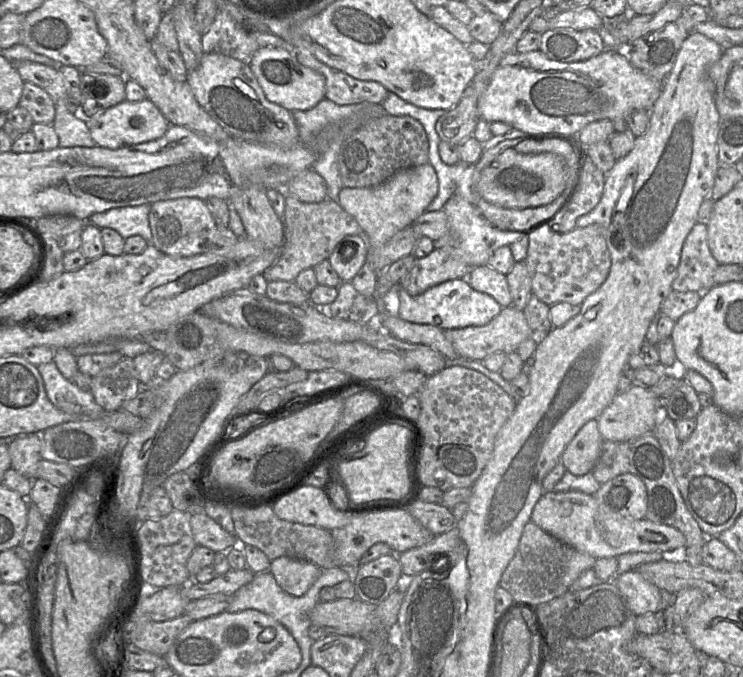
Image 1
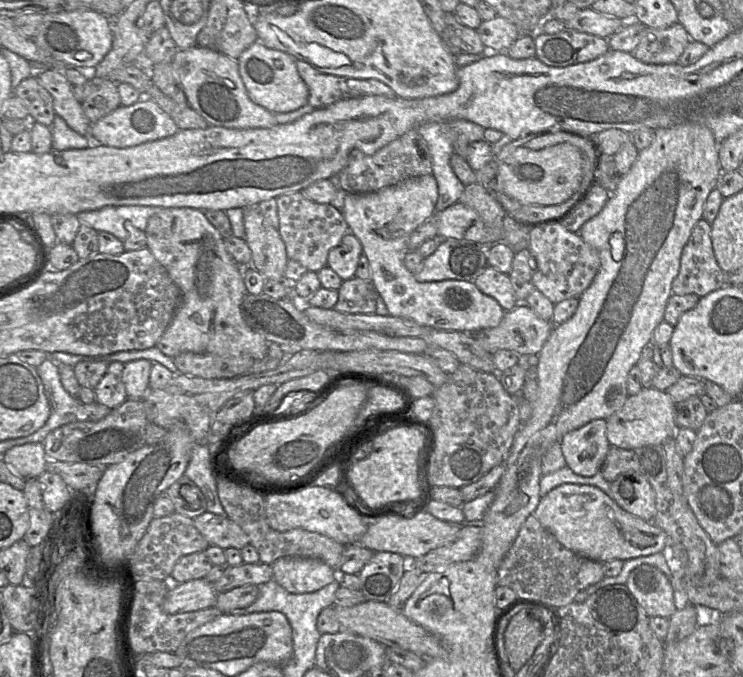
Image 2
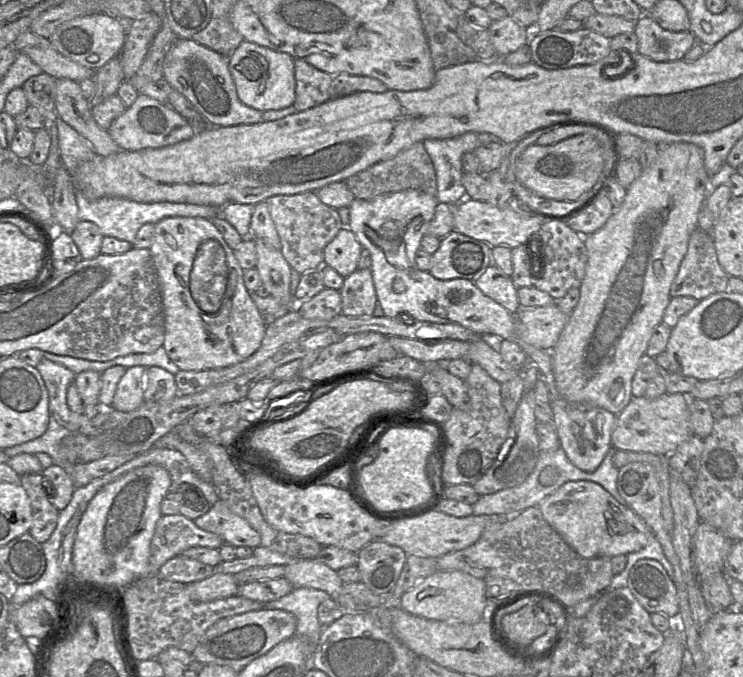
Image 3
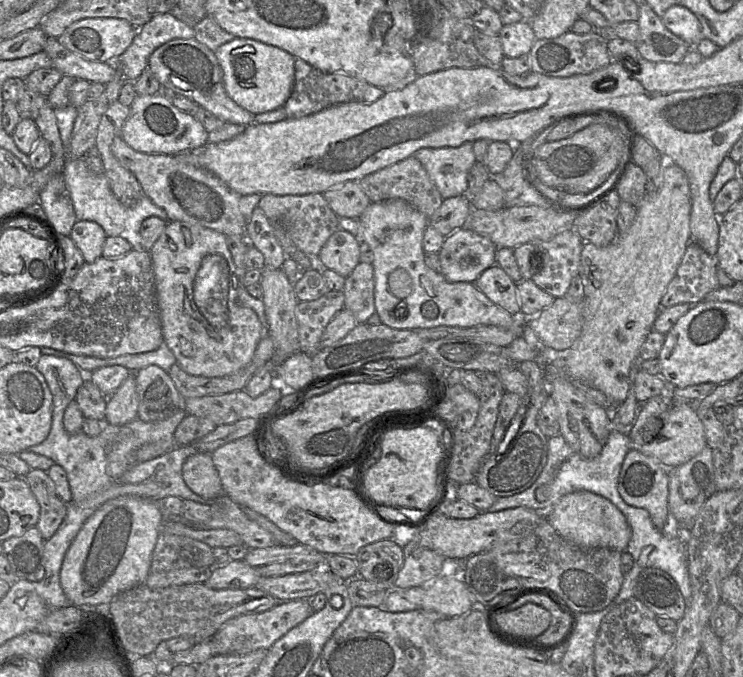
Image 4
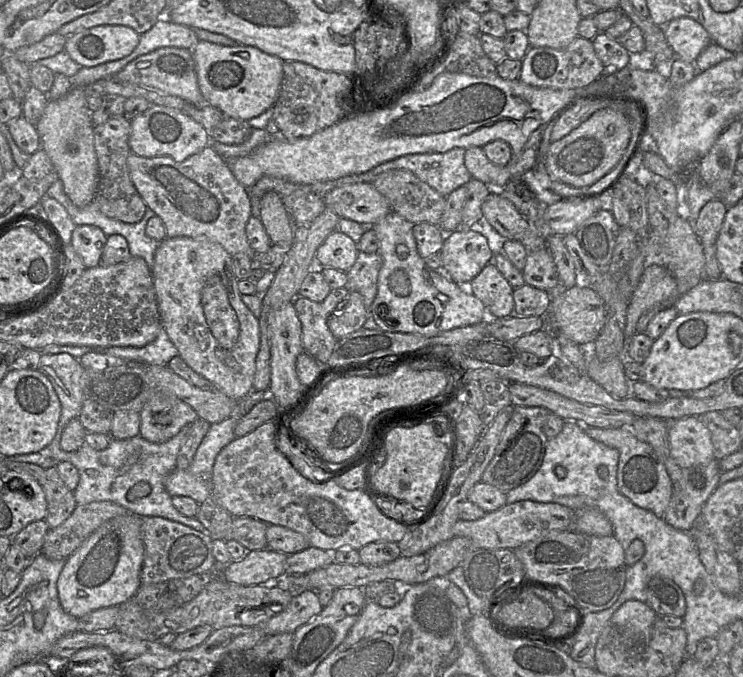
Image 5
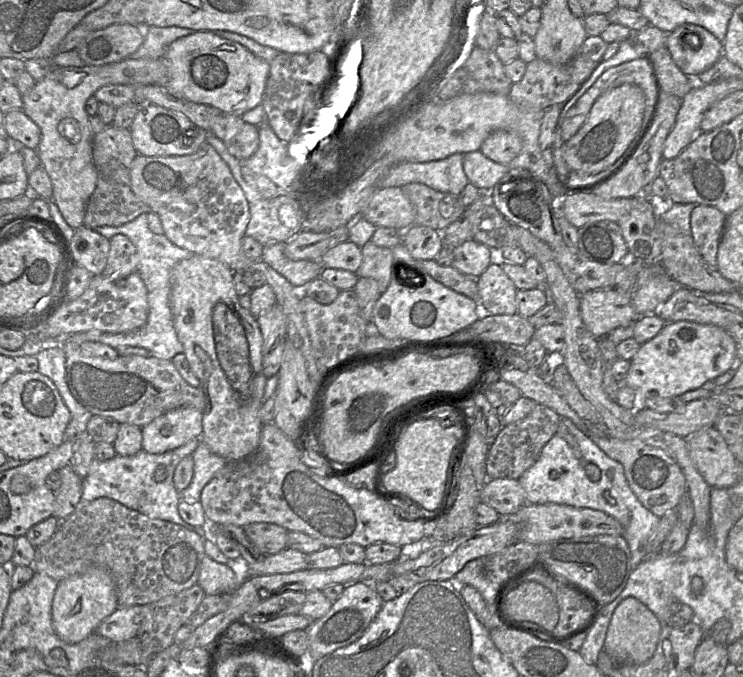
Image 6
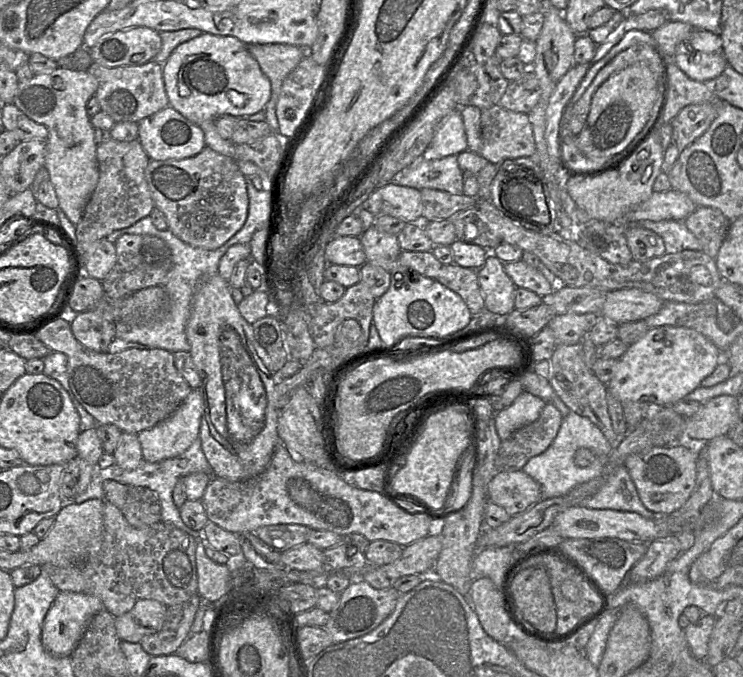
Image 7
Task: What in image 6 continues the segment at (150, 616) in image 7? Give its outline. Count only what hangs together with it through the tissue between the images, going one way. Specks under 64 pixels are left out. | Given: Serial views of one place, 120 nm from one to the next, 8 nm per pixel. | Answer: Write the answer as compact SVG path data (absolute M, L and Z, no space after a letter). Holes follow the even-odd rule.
M143 605L118 607L97 627L96 633L113 642L122 642L136 637L142 621Z

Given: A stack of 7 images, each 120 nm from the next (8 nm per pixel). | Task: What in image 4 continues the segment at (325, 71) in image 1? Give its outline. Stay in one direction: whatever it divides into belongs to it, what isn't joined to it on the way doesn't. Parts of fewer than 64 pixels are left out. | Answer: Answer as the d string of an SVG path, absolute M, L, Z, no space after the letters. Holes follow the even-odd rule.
M295 58L294 69L294 86L290 97L283 106L286 111L286 119L299 119L343 103L373 103L385 93L383 89L346 73L321 72L300 58Z

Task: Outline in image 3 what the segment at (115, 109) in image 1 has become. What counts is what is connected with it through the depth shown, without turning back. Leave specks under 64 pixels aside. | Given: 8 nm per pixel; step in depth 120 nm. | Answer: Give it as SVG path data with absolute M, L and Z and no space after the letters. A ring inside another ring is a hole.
M139 94L135 102L112 122L107 132L120 150L127 151L162 148L188 140L196 134L186 118L167 104L143 94Z

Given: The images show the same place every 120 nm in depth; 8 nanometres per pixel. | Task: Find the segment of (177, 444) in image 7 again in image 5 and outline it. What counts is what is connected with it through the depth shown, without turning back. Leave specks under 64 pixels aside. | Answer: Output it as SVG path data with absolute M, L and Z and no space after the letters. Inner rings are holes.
M160 390L153 394L139 414L140 435L155 443L167 441L198 418L189 404L169 390Z

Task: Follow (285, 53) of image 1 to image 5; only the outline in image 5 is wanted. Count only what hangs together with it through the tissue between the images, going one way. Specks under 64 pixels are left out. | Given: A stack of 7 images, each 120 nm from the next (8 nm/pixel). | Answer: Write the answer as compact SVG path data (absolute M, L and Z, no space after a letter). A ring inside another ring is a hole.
M198 41L192 49L199 89L211 106L225 116L248 121L274 106L283 80L283 60L264 53L253 46L224 46L208 41Z

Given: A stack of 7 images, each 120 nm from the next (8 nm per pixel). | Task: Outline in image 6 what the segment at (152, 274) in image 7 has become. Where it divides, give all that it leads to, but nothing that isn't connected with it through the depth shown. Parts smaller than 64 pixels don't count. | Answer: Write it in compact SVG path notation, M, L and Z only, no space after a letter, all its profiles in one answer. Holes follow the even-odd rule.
M117 234L110 239L110 251L102 275L114 282L125 279L138 271L139 263L140 255L135 245L127 236Z

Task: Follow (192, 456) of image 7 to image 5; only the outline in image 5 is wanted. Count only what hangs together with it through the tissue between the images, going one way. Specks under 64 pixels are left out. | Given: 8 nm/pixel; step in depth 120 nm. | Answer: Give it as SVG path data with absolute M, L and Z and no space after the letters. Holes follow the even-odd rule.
M184 426L175 436L161 443L137 435L127 439L111 438L109 445L102 450L93 449L86 442L74 451L64 451L60 446L56 458L52 459L56 462L68 461L78 469L79 483L73 491L77 505L111 501L136 516L162 517L207 533L196 517L186 517L174 507L173 497L165 488L167 476L176 468L177 454L189 426Z

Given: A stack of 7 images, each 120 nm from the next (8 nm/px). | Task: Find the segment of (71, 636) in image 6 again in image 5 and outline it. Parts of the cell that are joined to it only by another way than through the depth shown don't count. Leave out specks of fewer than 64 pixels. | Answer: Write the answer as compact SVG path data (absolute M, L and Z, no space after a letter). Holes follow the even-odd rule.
M127 514L103 523L65 561L57 581L59 601L64 611L81 618L94 610L117 606L134 597L141 586L144 554L138 516Z

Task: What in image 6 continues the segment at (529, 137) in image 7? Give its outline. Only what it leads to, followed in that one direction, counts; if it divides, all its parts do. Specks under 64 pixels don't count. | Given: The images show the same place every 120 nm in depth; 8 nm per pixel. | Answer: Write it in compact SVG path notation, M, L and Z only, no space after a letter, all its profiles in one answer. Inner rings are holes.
M495 130L483 141L479 151L499 164L509 164L522 149L521 138L513 131Z

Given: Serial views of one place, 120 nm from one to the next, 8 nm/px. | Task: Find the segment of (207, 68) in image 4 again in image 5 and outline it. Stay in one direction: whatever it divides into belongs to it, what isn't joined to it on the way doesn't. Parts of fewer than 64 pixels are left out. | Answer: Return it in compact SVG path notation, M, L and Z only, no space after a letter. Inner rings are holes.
M176 47L159 48L137 57L110 79L143 87L156 88L166 94L180 97L196 106L210 105L199 89L195 61L191 49Z

